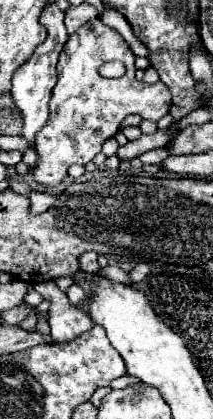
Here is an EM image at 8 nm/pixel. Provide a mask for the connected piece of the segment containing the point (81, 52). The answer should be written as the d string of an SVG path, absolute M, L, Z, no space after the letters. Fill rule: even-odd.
M98 18L86 22L78 32L68 38L58 60L58 82L50 98L50 118L34 140L34 148L38 150L34 178L40 184L52 186L66 176L68 166L88 164L100 152L102 142L118 132L120 122L128 114L138 114L142 116L142 120L152 122L158 122L162 116L168 114L166 108L170 108L170 98L158 98L156 104L152 104L152 110L144 110L142 106L138 106L142 104L142 100L148 102L150 86L138 82L134 78L134 72L136 54L118 30L102 24ZM112 60L120 60L126 66L126 74L122 78L100 76L100 66Z

